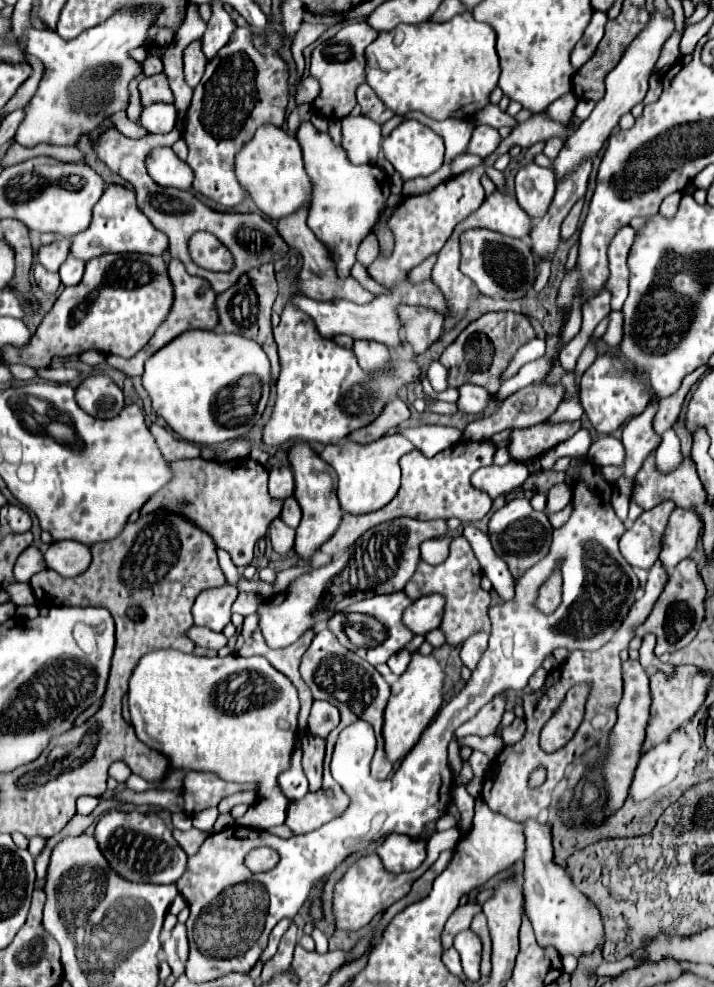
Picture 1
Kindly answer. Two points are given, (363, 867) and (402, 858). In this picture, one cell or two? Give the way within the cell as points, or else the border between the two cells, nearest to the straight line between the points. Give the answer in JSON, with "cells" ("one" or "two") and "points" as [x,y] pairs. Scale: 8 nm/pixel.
{"cells":"two","points":[[375,853],[380,857],[385,871],[391,872],[393,875],[411,872],[412,870],[417,870],[424,863],[427,856],[427,842]]}

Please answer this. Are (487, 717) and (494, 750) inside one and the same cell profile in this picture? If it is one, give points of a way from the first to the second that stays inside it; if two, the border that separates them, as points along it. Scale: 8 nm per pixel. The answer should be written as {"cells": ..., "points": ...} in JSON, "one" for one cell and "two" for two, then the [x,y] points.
{"cells":"two","points":[[457,739],[469,735],[478,735],[481,737],[491,737],[498,735]]}

